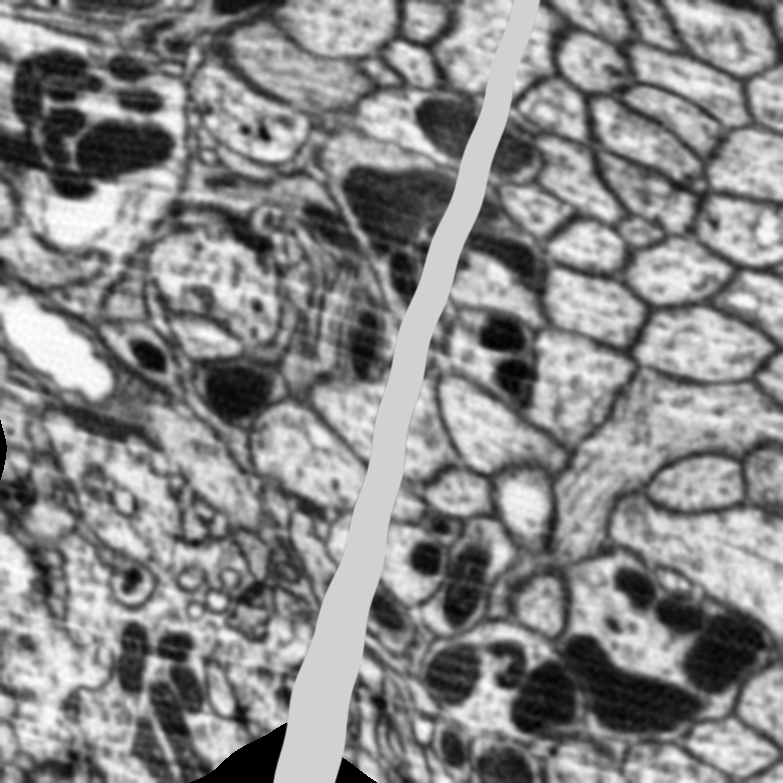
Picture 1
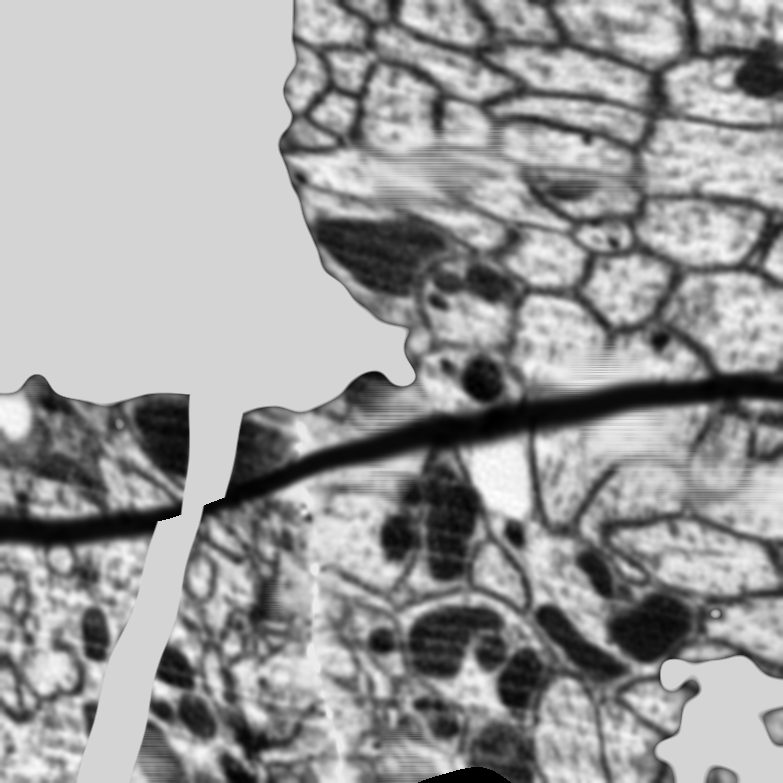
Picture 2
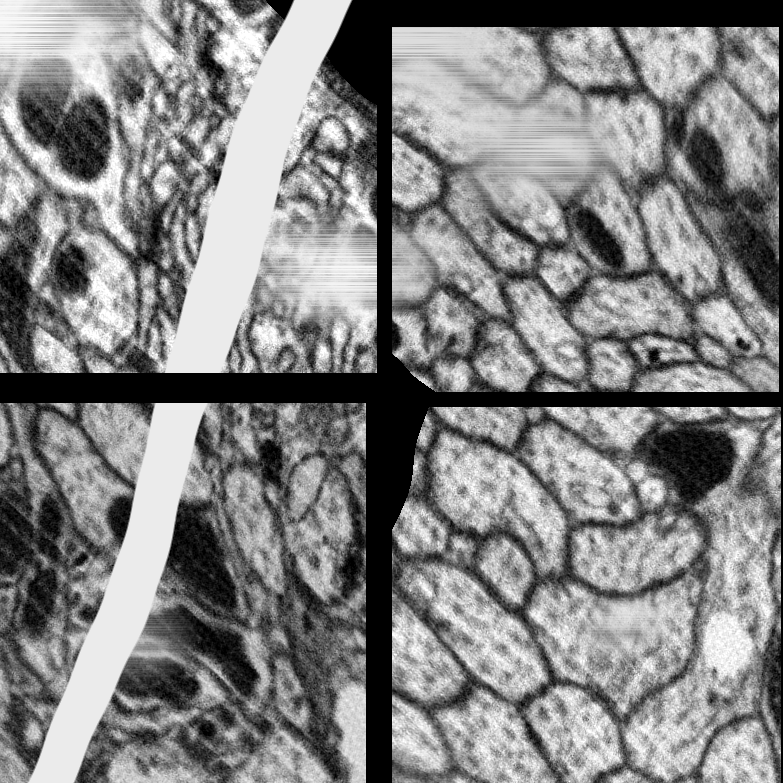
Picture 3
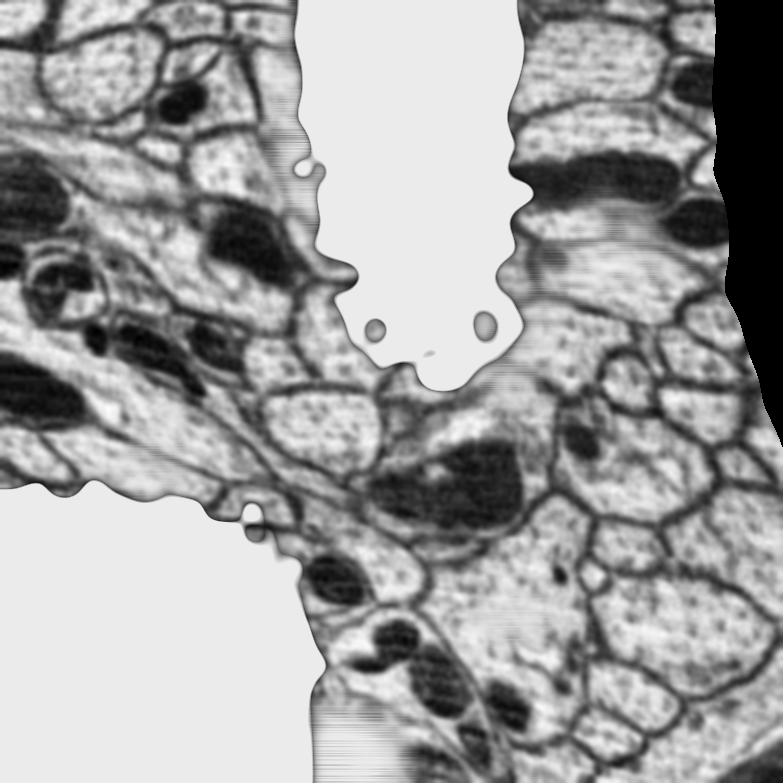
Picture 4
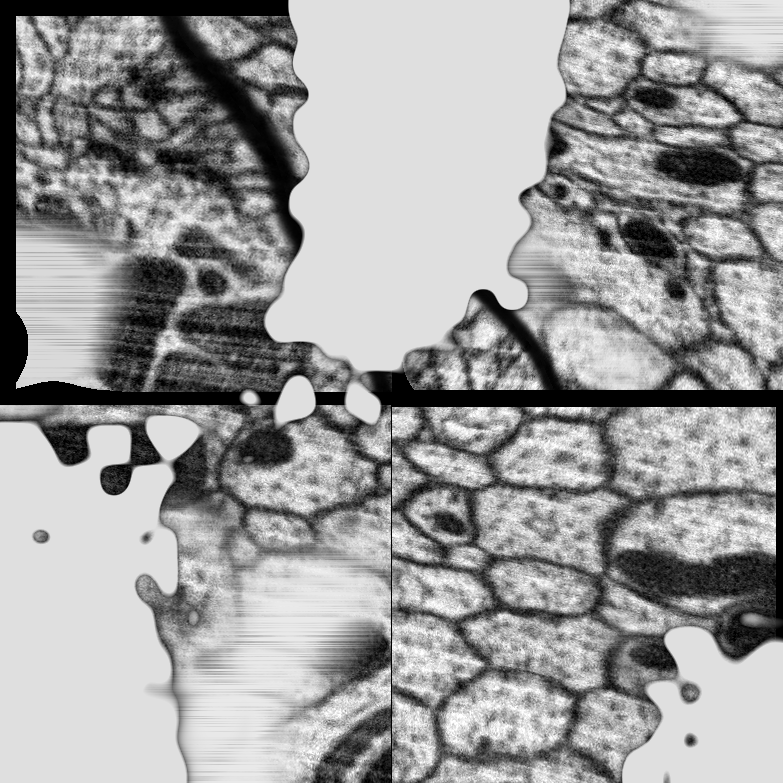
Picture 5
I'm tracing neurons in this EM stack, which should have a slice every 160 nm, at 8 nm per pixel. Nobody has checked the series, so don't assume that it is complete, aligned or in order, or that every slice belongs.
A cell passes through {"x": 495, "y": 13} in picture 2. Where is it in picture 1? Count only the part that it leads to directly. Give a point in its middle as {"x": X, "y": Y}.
{"x": 652, "y": 24}

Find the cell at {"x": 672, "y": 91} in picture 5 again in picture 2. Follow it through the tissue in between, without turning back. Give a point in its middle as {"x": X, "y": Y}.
{"x": 396, "y": 111}

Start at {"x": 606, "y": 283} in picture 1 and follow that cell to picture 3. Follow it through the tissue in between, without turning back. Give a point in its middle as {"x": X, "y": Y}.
{"x": 673, "y": 46}

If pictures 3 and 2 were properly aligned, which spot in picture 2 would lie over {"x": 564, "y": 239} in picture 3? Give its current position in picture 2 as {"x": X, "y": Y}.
{"x": 466, "y": 141}

